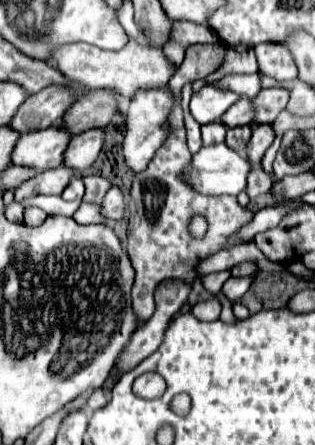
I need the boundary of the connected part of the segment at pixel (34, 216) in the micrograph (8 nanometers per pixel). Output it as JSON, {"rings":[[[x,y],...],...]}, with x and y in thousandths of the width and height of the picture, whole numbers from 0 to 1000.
{"rings":[[[95,463],[76,470],[76,503],[89,508],[124,508],[149,490],[149,481],[121,465]]]}

